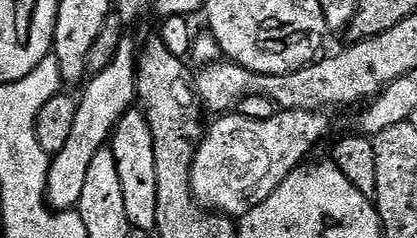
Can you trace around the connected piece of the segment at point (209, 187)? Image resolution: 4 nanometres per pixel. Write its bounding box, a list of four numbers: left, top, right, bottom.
[191,111,331,218]

